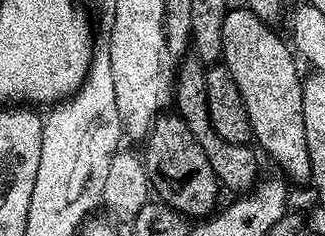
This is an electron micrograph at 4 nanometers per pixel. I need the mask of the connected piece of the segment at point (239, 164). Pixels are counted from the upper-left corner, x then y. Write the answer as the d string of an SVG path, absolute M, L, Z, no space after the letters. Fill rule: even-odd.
M185 56L181 59L178 68L175 85L173 88L172 105L176 113L181 115L182 120L191 128L199 148L203 148L203 156L207 156L207 164L215 172L218 183L233 192L248 192L253 189L258 181L257 158L248 149L248 145L239 142L228 142L223 140L211 128L211 120L207 112L207 96L205 95L205 72L206 67L201 60L195 56ZM177 105L177 106L176 106Z

